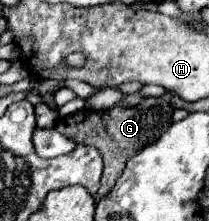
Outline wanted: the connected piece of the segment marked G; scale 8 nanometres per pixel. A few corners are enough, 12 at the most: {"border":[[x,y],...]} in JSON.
{"border":[[172,92],[132,108],[84,108],[56,122],[100,148],[98,198],[130,156],[172,126]]}

